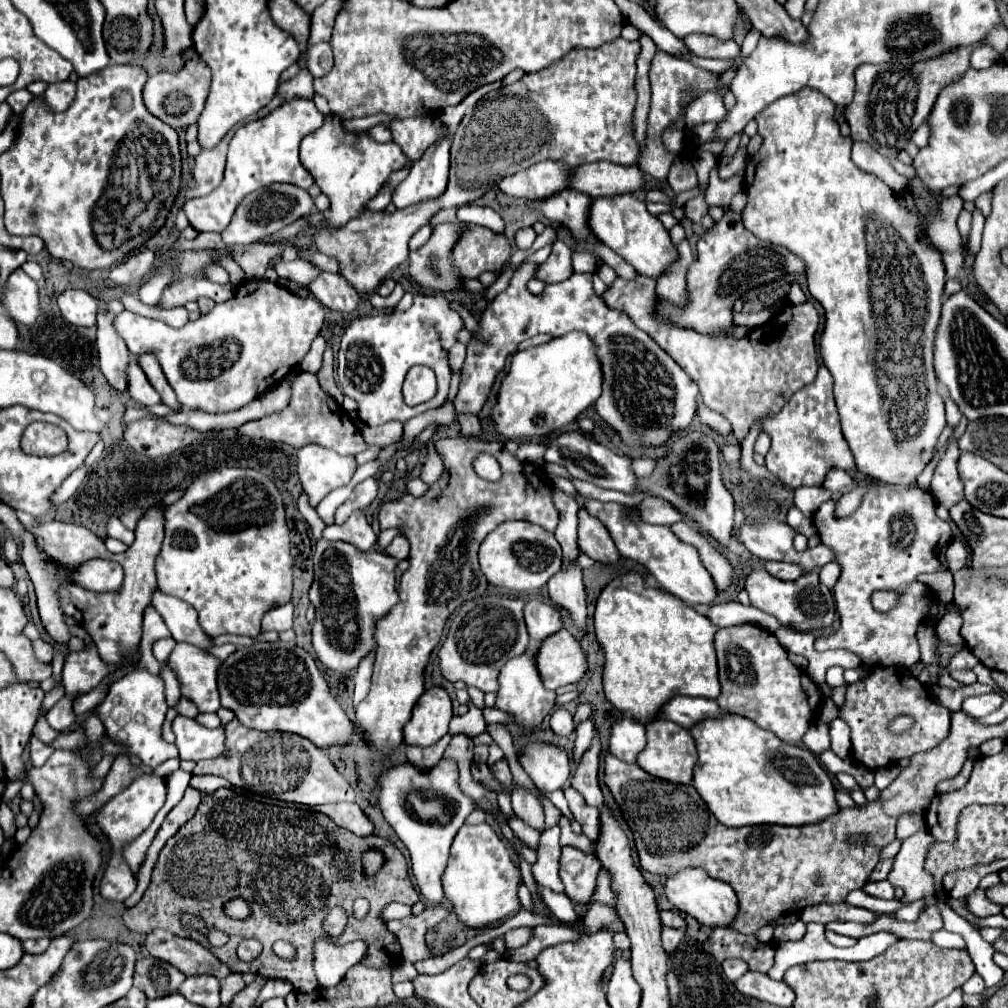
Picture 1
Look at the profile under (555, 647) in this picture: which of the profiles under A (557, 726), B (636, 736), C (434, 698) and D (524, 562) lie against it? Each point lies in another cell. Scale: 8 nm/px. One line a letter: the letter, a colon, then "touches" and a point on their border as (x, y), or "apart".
A: apart
B: apart
C: apart
D: apart

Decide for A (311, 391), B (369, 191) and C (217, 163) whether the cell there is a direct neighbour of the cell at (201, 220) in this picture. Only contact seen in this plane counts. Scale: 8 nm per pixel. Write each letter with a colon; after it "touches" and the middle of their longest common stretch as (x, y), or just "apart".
A: apart
B: touches (299, 155)
C: touches (221, 179)

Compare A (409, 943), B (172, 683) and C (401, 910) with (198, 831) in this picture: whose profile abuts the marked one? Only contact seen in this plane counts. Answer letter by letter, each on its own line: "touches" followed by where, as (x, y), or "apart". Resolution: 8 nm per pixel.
A: touches (397, 938)
B: apart
C: touches (392, 902)

